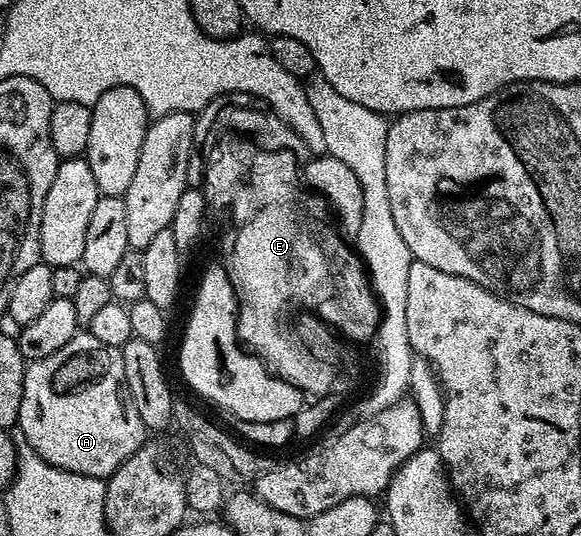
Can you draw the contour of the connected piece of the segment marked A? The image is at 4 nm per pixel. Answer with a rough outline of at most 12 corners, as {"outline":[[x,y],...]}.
{"outline":[[78,331],[25,366],[16,428],[107,479],[146,444],[120,349]]}

